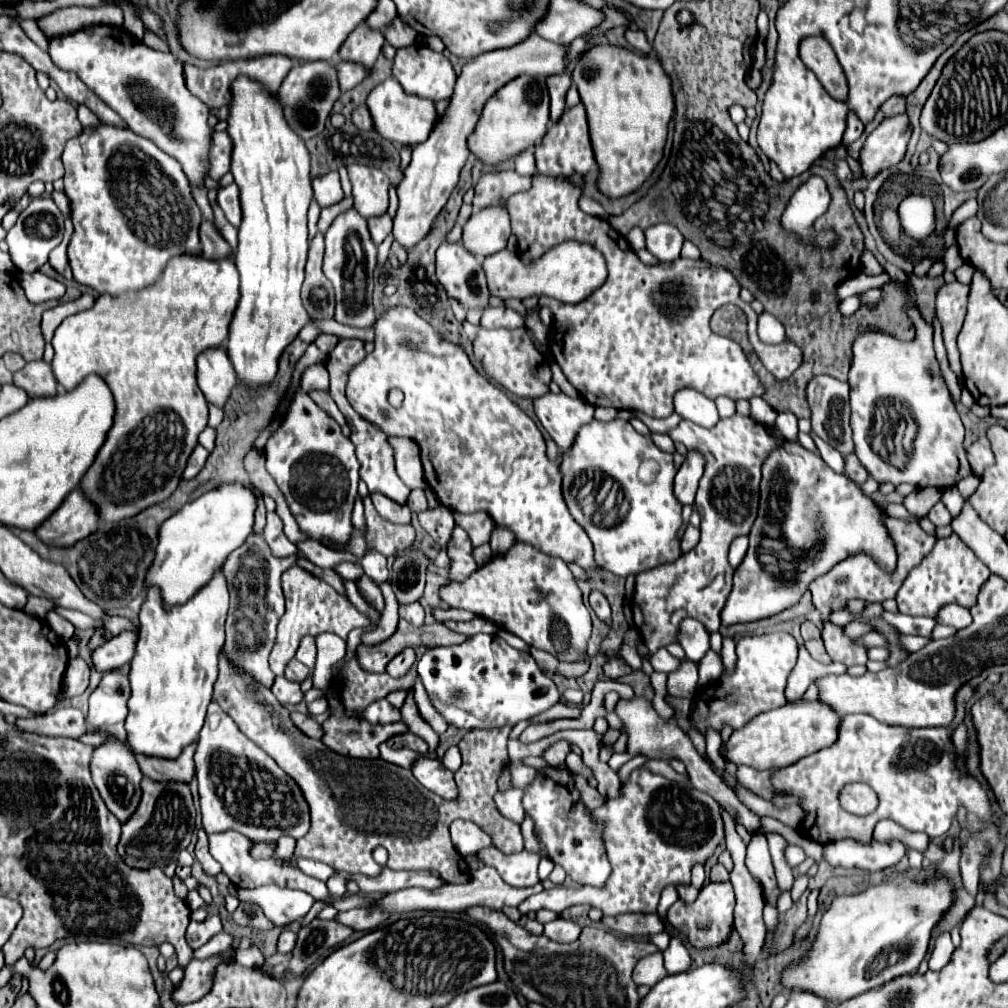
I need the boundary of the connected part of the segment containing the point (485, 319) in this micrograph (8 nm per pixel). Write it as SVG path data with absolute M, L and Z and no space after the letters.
M502 305L502 307L488 307L484 311L482 319L480 319L480 325L486 327L486 329L500 329L500 327L516 329L516 327L524 325L524 317L516 309L510 309L506 305Z

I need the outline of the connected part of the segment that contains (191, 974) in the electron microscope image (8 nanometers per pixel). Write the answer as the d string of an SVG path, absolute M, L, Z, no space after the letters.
M228 949L222 955L212 955L202 961L192 961L188 967L184 967L184 977L180 985L176 985L172 991L172 1001L176 1005L186 1005L186 1001L202 999L212 987L214 967L222 961L232 961L232 959L234 959L234 951Z

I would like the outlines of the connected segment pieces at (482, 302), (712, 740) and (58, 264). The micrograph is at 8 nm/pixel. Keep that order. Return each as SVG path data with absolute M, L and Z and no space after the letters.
M444 241L436 251L436 275L450 297L470 307L488 307L488 285L476 255L470 255L462 241Z
M709 728L706 732L705 741L708 756L719 771L725 771L725 762L719 753L720 745L722 744L721 733Z
M66 218L64 221L64 233L62 243L50 253L50 265L66 279L66 281L72 281L72 269L70 269L70 263L68 263L67 247L70 242L70 235L72 235L72 223L70 219Z

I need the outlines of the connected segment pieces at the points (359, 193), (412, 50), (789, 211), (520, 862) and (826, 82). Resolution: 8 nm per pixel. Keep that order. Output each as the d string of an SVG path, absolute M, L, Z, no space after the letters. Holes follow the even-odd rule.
M348 165L348 175L352 183L354 207L364 217L376 217L388 209L388 185L386 173L368 165Z
M414 43L410 47L402 47L396 51L394 65L392 65L392 77L402 85L406 93L418 95L430 101L450 99L450 95L454 93L454 85L456 85L456 71L452 63L444 57L444 53L436 53L424 43Z
M810 177L792 195L782 215L782 227L798 233L804 241L812 241L822 247L832 245L832 241L836 239L834 233L828 231L816 233L813 228L816 217L820 217L828 209L828 203L830 203L830 193L826 189L826 183L820 177ZM790 205L794 205L796 209Z
M495 846L482 849L477 853L478 859L486 866L494 867L500 877L514 887L528 887L536 885L538 879L538 855L522 851L518 855L505 855Z
M806 37L798 47L800 57L808 57L808 67L816 73L824 89L836 99L844 99L848 93L844 71L836 59L836 53L822 37Z

